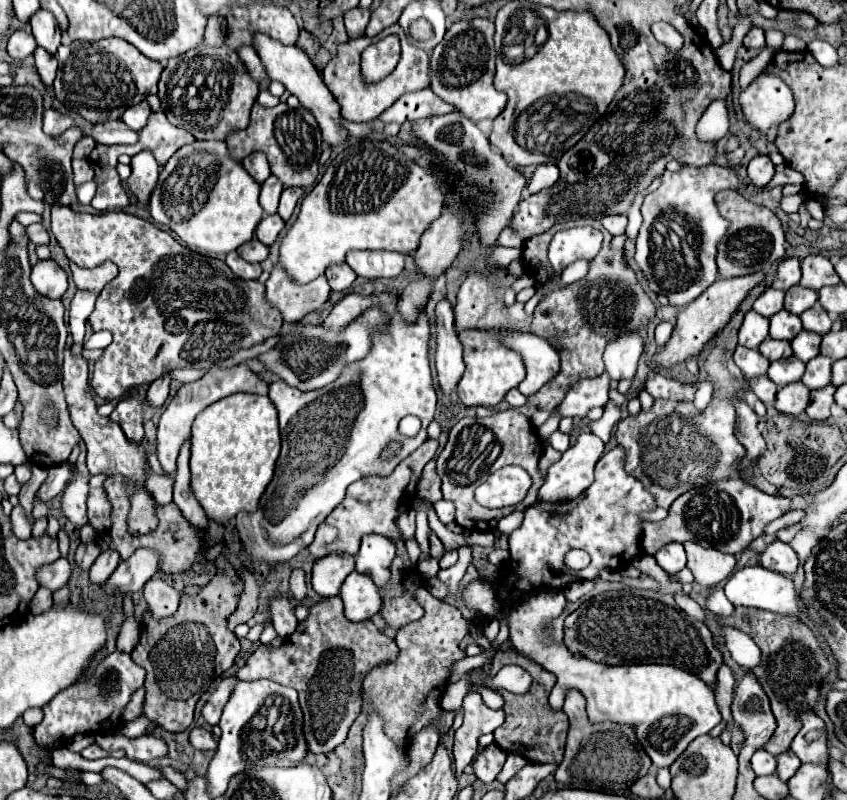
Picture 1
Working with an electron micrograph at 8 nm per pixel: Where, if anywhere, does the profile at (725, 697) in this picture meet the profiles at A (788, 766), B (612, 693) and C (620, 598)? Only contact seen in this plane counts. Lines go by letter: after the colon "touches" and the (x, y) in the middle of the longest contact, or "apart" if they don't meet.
A: apart
B: touches (717, 708)
C: touches (716, 676)

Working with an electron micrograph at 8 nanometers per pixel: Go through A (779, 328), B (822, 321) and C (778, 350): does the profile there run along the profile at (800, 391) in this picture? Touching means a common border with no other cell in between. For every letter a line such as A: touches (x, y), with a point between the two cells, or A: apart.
A: apart
B: apart
C: apart

